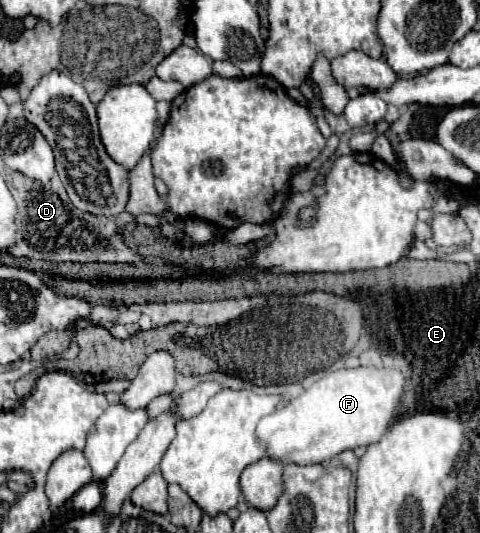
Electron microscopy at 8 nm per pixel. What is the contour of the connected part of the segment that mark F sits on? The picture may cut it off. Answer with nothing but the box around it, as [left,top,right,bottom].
[257,368,405,464]

